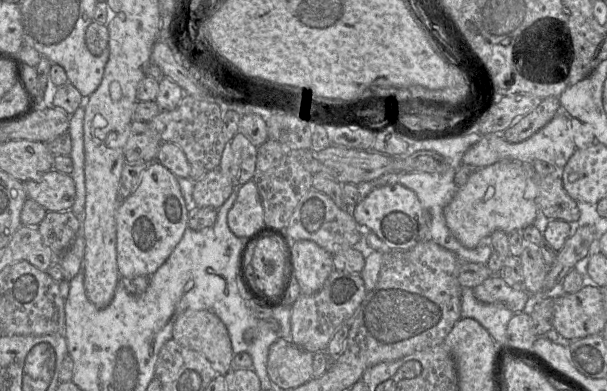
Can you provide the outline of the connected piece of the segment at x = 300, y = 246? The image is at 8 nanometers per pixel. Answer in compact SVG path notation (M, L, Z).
M288 240L291 278L295 276L302 294L312 295L335 270L332 255L310 240Z

